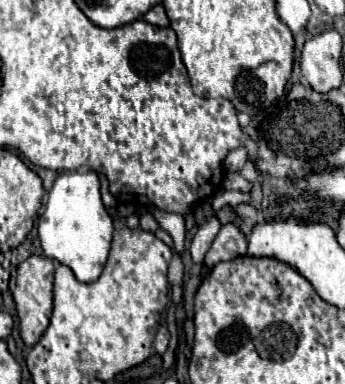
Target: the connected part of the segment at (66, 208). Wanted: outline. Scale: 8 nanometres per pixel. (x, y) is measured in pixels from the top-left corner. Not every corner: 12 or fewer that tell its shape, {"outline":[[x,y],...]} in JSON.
{"outline":[[60,173],[38,219],[44,255],[92,283],[112,219],[98,173]]}

